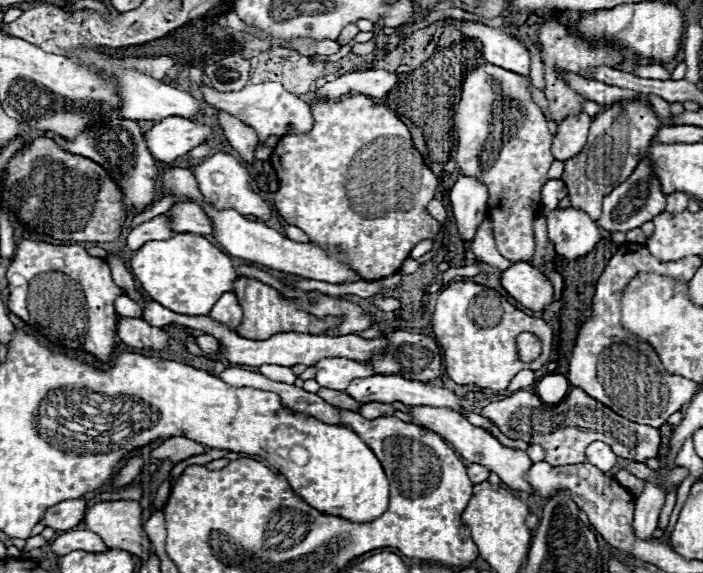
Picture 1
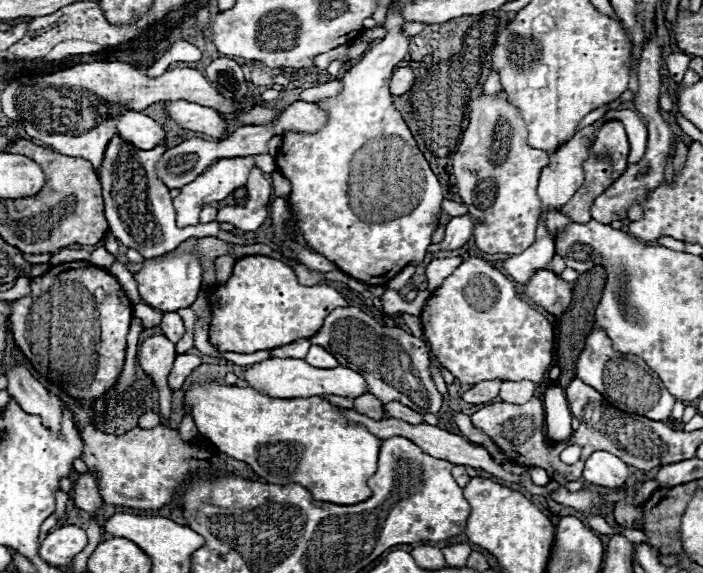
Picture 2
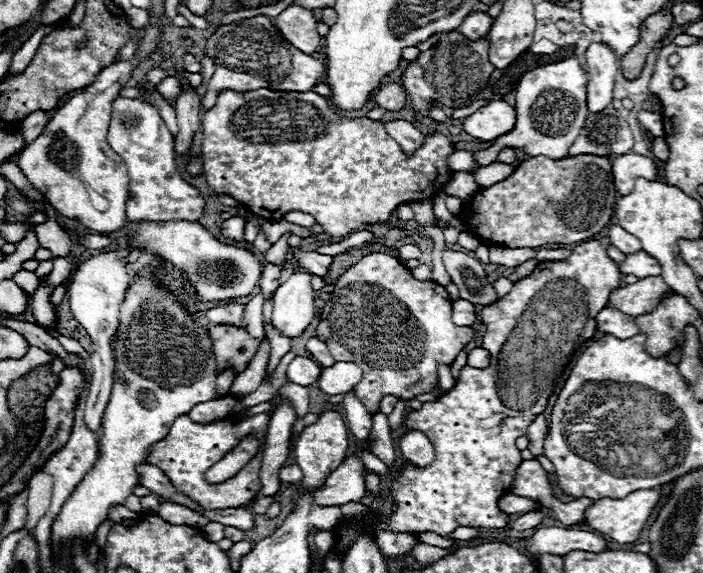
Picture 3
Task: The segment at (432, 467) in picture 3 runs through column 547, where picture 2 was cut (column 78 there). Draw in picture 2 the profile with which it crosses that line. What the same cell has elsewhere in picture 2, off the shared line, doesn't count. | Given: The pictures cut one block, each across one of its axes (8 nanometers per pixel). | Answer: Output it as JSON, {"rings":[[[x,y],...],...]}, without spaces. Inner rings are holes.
{"rings":[[[88,262],[52,266],[46,276],[32,280],[30,288],[30,296],[12,302],[16,346],[42,380],[72,396],[80,408],[90,408],[90,402],[102,398],[122,372],[132,302],[108,270]]]}

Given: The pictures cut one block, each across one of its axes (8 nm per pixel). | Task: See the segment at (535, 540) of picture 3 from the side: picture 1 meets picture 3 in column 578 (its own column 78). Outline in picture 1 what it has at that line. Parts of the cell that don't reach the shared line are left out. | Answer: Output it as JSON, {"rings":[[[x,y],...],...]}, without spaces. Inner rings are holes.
{"rings":[[[70,530],[70,532],[64,532],[62,536],[58,536],[54,542],[52,542],[52,550],[58,554],[58,556],[64,556],[68,552],[74,552],[74,550],[86,550],[86,552],[104,552],[106,546],[102,542],[102,538],[90,530]]]}

